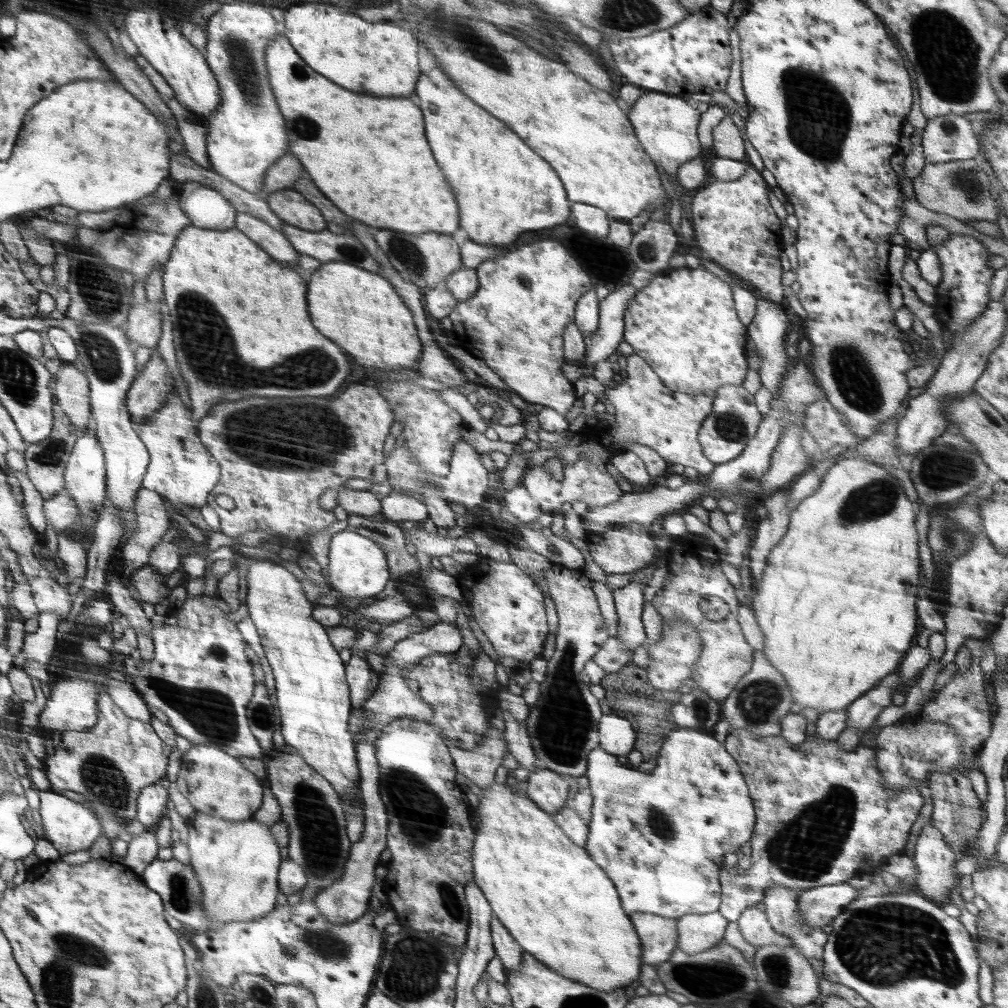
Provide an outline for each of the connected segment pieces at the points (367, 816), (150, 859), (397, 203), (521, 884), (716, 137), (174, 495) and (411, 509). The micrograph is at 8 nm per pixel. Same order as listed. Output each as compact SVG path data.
M361 738L360 742L356 741L355 747L360 775L358 785L364 814L362 839L352 843L352 851L348 863L345 865L345 874L342 879L338 880L332 887L319 892L314 900L316 905L320 907L320 911L328 917L328 921L332 921L334 924L352 922L366 913L368 900L372 896L370 890L374 886L374 868L378 864L382 850L386 850L386 822L388 822L388 818L386 818L386 806L384 806L378 792L380 771L375 757L376 747L374 741L365 738Z
M144 830L141 833L129 844L125 863L128 867L134 868L140 875L144 875L148 867L159 860L158 852L160 852L161 847L156 830Z
M281 32L277 38L274 38L268 48L266 48L265 63L267 64L269 71L269 80L273 87L277 103L279 108L285 117L286 131L290 128L290 153L304 166L304 170L308 172L308 176L314 180L314 184L318 186L318 190L322 194L326 194L326 198L330 198L342 212L346 212L348 216L356 218L356 220L362 220L364 224L368 226L378 226L378 228L394 228L394 230L402 230L402 232L410 232L410 234L424 234L424 232L446 232L446 234L452 234L454 230L458 230L458 204L454 200L454 194L452 194L452 188L446 184L446 178L444 174L440 172L438 164L434 162L434 156L432 156L432 150L428 146L428 140L424 136L424 116L420 112L418 106L414 106L408 98L378 98L376 100L372 96L362 96L360 94L360 116L338 116L338 114L352 114L352 112L358 112L358 94L326 80L324 76L316 74L315 70L310 70L310 67L300 58L286 35Z
M493 782L490 786L482 788L476 817L479 824L477 840L474 840L473 845L473 882L482 890L484 897L489 900L494 916L506 927L512 938L525 952L532 954L536 960L555 970L560 976L602 992L612 992L617 988L625 988L640 979L641 967L644 966L640 960L642 957L641 942L630 920L630 914L625 912L624 906L621 904L621 897L616 891L616 886L612 880L608 880L606 872L593 862L593 858L582 846L570 841L569 836L565 830L562 830L561 826L558 826L553 815L546 813L528 794L522 793L518 787L511 783Z
M729 114L713 128L712 137L713 148L719 157L740 161L746 156L744 138Z
M178 391L175 393L174 396L170 396L170 402L166 408L154 415L152 419L148 419L145 425L138 426L138 429L142 440L149 445L152 456L144 483L145 488L161 492L174 507L182 512L185 508L204 508L209 505L210 495L221 483L222 470L218 459L202 440L193 408L186 406Z
M393 490L388 496L381 500L381 512L386 520L394 523L401 523L405 520L412 520L421 523L429 517L427 506L418 501L414 495L396 493Z

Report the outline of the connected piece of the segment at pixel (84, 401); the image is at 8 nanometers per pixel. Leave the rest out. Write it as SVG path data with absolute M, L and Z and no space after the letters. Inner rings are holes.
M63 362L60 372L56 375L54 382L55 396L58 403L64 408L68 417L81 430L86 431L89 427L94 425L93 419L93 405L92 405L92 389L90 378L86 372L78 370L74 363Z

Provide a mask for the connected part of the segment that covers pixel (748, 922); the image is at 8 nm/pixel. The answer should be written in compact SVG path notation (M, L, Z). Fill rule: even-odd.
M758 907L747 908L741 918L736 921L742 936L748 944L752 944L757 950L762 946L775 944L783 940L769 923L766 912Z

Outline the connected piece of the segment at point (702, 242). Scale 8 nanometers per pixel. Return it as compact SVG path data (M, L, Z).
M749 165L738 180L705 183L694 196L690 212L693 243L720 267L752 284L759 297L780 305L784 292L780 255L784 244L780 238L780 220L768 202L768 186L760 171Z

